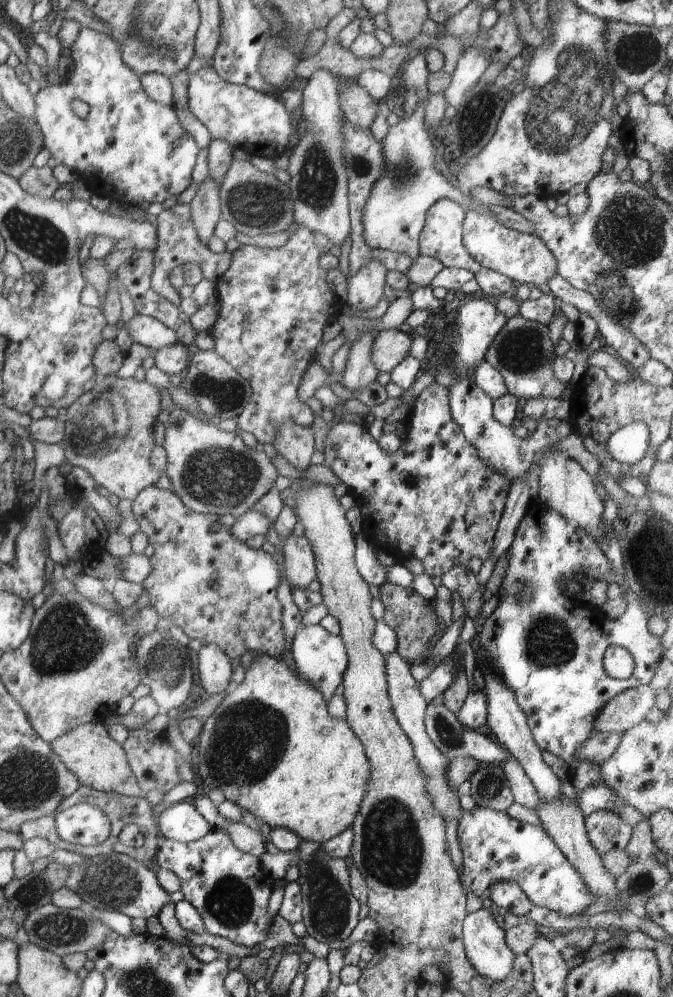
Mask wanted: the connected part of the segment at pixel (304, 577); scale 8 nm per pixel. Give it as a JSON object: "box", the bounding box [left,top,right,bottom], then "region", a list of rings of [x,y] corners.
{"box":[283,534,316,587],"region":[[[302,534],[290,535],[283,544],[283,576],[293,587],[306,587],[316,578],[315,558],[308,539]]]}

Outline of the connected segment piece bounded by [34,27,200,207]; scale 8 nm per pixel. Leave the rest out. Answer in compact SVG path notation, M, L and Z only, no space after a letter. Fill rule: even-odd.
M82 27L80 34L73 42L73 45L68 48L67 53L72 56L72 60L74 61L74 68L71 70L71 73L62 80L60 85L47 84L46 88L40 89L37 95L34 96L35 120L43 134L43 146L48 148L48 153L55 158L55 162L58 164L66 164L68 168L72 168L84 180L90 191L124 206L139 206L142 202L150 202L150 204L154 204L154 202L162 203L166 198L170 198L170 196L180 196L191 184L191 174L193 173L193 168L197 161L197 154L200 150L192 135L178 121L178 116L175 111L176 108L172 105L166 106L165 104L160 104L146 94L139 76L123 61L119 44L112 36ZM72 100L82 100L87 105L87 114L84 116L84 119L82 117L78 118L70 108L70 102Z

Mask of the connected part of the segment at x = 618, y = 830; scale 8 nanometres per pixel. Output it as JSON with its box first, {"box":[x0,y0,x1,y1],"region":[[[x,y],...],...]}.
{"box":[585,810,633,855],"region":[[[603,810],[585,817],[585,827],[592,846],[601,855],[612,849],[623,850],[633,831],[633,828],[620,818],[620,814]]]}

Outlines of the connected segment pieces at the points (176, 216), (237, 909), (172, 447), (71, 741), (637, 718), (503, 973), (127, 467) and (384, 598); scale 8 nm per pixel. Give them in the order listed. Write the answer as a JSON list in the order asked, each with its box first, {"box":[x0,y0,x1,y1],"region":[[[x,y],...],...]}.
[{"box":[151,203,233,308],"region":[[[178,203],[171,208],[163,210],[157,217],[157,226],[155,227],[157,228],[157,246],[154,249],[155,268],[151,276],[151,285],[154,292],[157,292],[162,298],[169,300],[178,308],[180,308],[181,297],[168,278],[173,268],[186,263],[196,263],[201,266],[206,277],[215,282],[230,268],[233,261],[232,253],[228,251],[214,253],[206,245],[200,243],[196,227],[191,219],[191,208],[189,205]]]},{"box":[153,829,276,947],"region":[[[213,829],[204,838],[188,844],[163,838],[153,863],[156,863],[161,869],[174,872],[180,878],[180,890],[184,894],[184,898],[202,916],[206,933],[224,937],[241,947],[262,946],[272,924],[269,913],[269,898],[276,882],[262,868],[260,859],[239,849],[224,829]]]},{"box":[163,406,280,517],"region":[[[179,406],[169,414],[165,423],[165,440],[163,446],[167,452],[167,462],[164,472],[172,483],[172,490],[180,500],[191,510],[203,515],[223,516],[232,514],[239,517],[250,511],[260,497],[270,492],[275,486],[276,478],[280,476],[271,458],[261,447],[250,448],[242,441],[239,432],[227,432],[217,425],[208,423],[200,416],[190,415]]]},{"box":[51,722,144,797],"region":[[[103,722],[77,726],[53,740],[51,747],[67,769],[78,777],[82,785],[97,791],[116,792],[127,797],[144,796],[130,768],[123,746],[108,735]]]},{"box":[594,684,656,733],"region":[[[649,684],[640,685],[613,696],[597,712],[594,731],[625,733],[644,721],[648,710],[656,704],[655,690]]]},{"box":[463,908,515,981],"region":[[[481,908],[464,917],[463,945],[468,960],[480,976],[493,981],[503,981],[512,972],[515,954],[506,942],[505,930],[496,923],[490,911]]]},{"box":[63,374,164,501],"region":[[[108,374],[98,377],[95,385],[81,394],[70,406],[63,417],[65,455],[70,466],[84,468],[96,486],[100,484],[106,494],[116,494],[120,499],[133,501],[139,492],[155,485],[164,473],[150,463],[150,453],[154,450],[154,426],[160,407],[160,389],[147,381],[138,381],[134,377],[118,377]]]},{"box":[379,583,444,666],"region":[[[384,583],[379,585],[380,600],[385,606],[383,620],[397,636],[397,653],[404,659],[413,664],[413,666],[425,664],[429,652],[426,652],[426,646],[430,639],[440,633],[444,628],[441,617],[436,615],[432,602],[434,600],[426,599],[416,593],[413,588],[400,585],[391,585]]]}]

